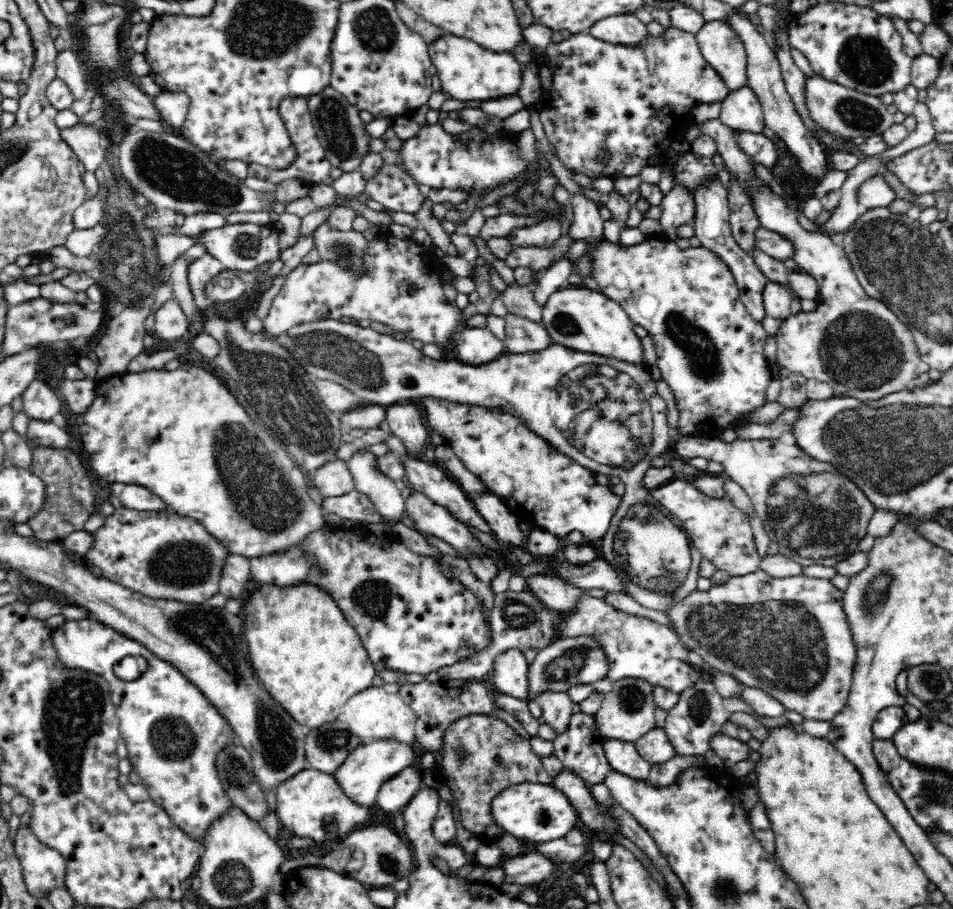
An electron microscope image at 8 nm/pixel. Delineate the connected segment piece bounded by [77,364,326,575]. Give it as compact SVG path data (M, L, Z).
M184 366L176 370L147 370L137 373L126 373L113 376L107 381L96 385L96 398L90 410L84 415L77 416L77 423L82 436L82 444L88 452L88 462L104 480L110 483L122 483L140 485L148 488L154 494L161 496L164 502L171 505L171 508L179 515L193 518L204 525L206 531L210 533L228 550L228 552L246 558L263 557L272 553L285 553L286 551L298 551L304 561L318 571L318 575L325 574L325 568L315 562L313 552L307 552L305 542L310 533L316 532L326 526L323 510L319 504L309 495L308 476L302 468L291 458L286 450L278 446L269 431L258 426L256 422L249 418L248 411L238 404L236 397L232 395L228 387L224 385L222 379L210 374L198 366Z

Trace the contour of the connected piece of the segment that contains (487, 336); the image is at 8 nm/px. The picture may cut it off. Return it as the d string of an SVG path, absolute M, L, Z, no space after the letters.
M466 328L460 334L456 359L478 366L505 354L503 340L489 328Z

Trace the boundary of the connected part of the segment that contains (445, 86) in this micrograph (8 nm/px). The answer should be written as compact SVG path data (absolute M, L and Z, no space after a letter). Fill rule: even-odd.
M444 34L428 45L430 59L438 69L441 88L451 98L491 101L502 97L518 95L522 85L523 64L517 61L513 52L488 50L470 38Z

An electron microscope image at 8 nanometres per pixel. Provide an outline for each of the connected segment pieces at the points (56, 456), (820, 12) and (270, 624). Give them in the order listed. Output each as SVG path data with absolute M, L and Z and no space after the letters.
M32 445L31 448L33 452L31 472L47 485L47 497L43 509L27 522L39 540L63 542L71 532L84 530L86 521L98 511L96 491L84 466L84 460L70 446L56 449Z
M826 1L811 6L804 13L791 17L787 29L790 48L797 48L806 56L816 75L849 89L880 97L886 92L898 92L911 83L914 60L904 51L902 36L894 21L878 14L870 7Z
M302 583L293 587L261 585L243 608L244 634L248 642L250 664L268 694L294 717L294 720L310 731L334 722L347 700L372 686L377 674L373 662L362 645L359 634L348 624L334 599L326 591L314 585Z

